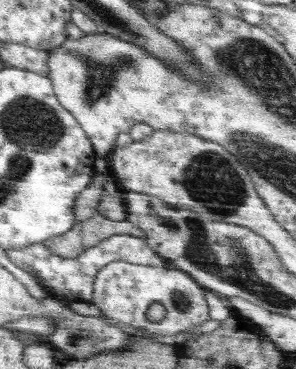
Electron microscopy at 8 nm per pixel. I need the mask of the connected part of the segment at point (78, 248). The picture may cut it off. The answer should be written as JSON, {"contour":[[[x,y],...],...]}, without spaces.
{"contour":[[[97,214],[91,219],[76,222],[71,230],[43,243],[61,257],[75,258],[113,235],[131,235],[146,240],[144,229],[137,228],[137,225],[131,224],[127,219],[115,221]]]}

